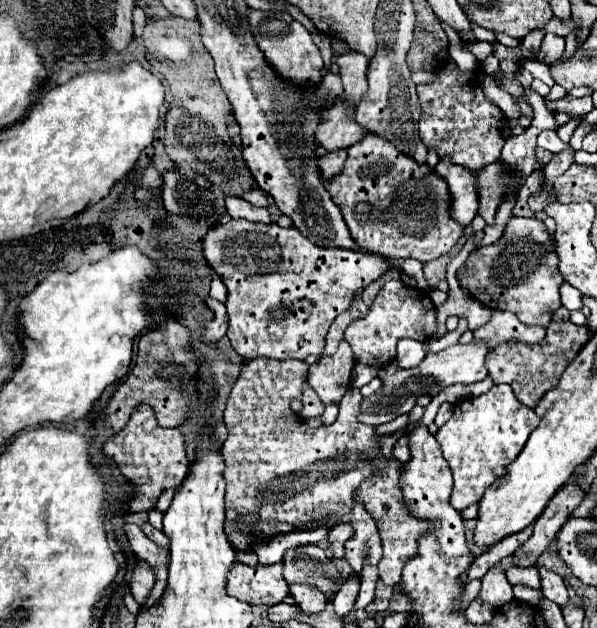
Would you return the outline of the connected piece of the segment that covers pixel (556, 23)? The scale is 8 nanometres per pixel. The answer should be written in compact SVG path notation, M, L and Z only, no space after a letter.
M552 17L550 19L550 23L546 23L544 27L540 27L544 33L556 33L556 35L562 35L562 37L566 37L570 31L578 31L578 27L576 27L576 23L572 21L572 19L568 19L568 21L560 21L560 19L556 19L556 17Z

